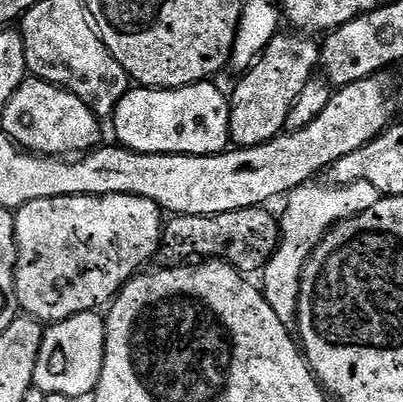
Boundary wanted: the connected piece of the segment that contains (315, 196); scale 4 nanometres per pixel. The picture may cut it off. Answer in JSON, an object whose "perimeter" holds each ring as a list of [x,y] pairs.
{"perimeter":[[[365,180],[331,186],[320,183],[309,182],[288,193],[283,201],[284,216],[279,217],[280,243],[276,246],[275,254],[268,259],[268,263],[262,269],[262,277],[264,276],[262,291],[266,302],[270,302],[270,310],[274,310],[274,314],[278,314],[278,318],[282,318],[285,322],[296,319],[296,299],[300,297],[300,279],[306,262],[312,257],[314,249],[320,245],[321,238],[335,224],[370,210],[370,206],[374,206],[382,199],[380,192],[374,190],[374,186],[370,186],[370,182]]]}

